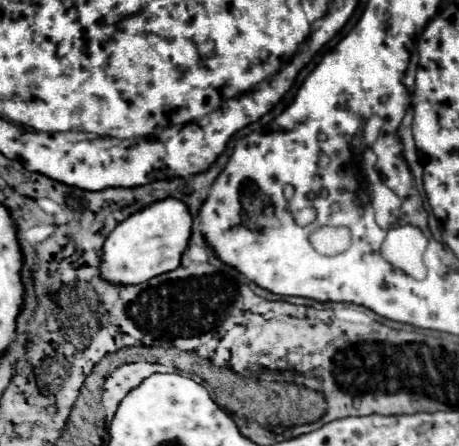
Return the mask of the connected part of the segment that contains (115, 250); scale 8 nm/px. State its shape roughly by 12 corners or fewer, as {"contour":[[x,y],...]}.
{"contour":[[155,201],[105,239],[99,273],[139,285],[173,271],[193,219]]}

